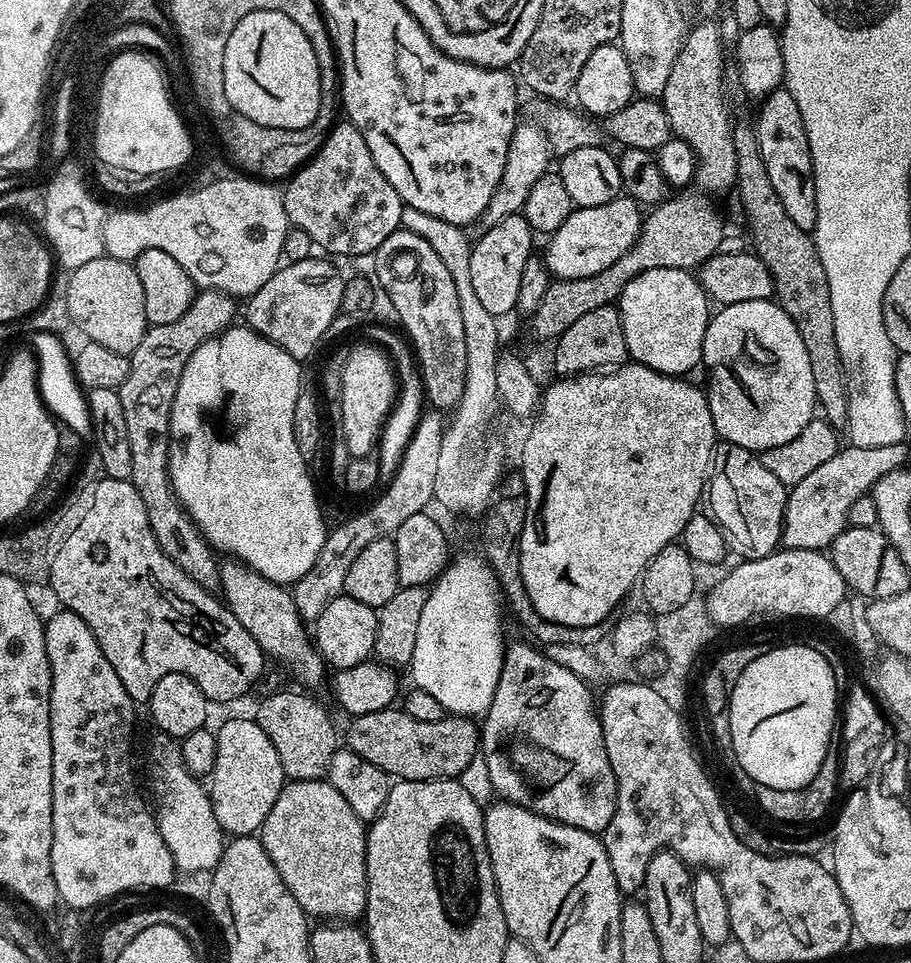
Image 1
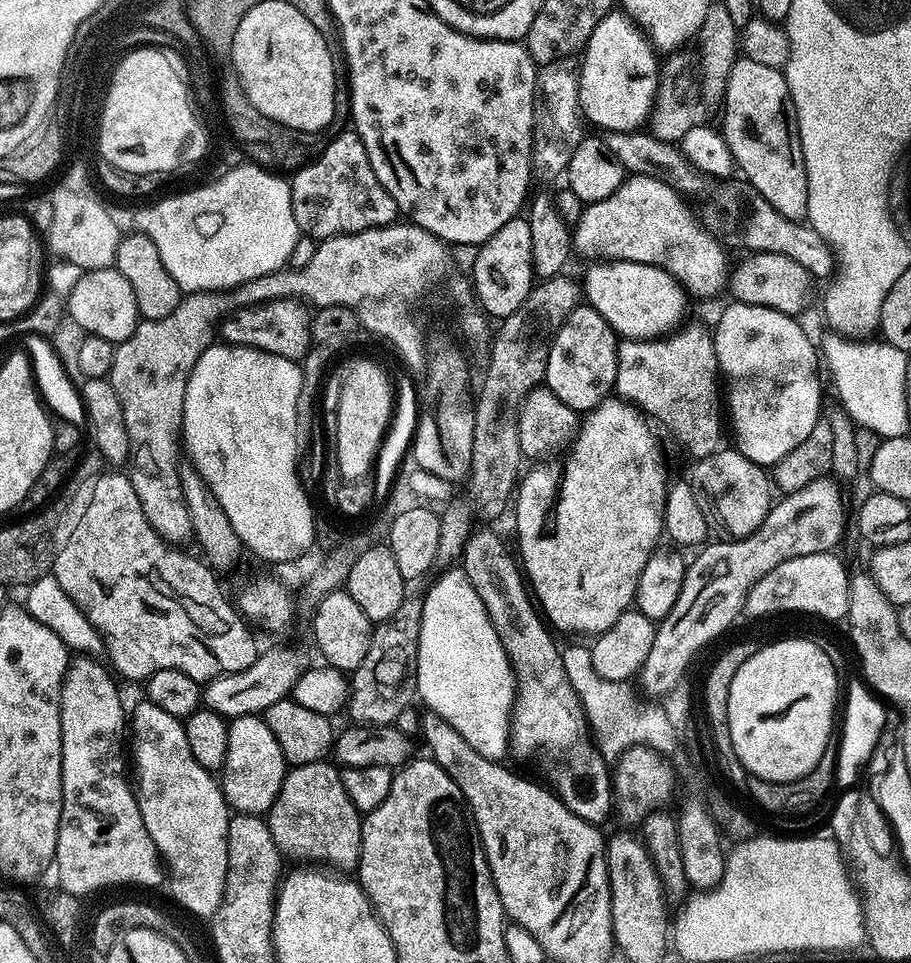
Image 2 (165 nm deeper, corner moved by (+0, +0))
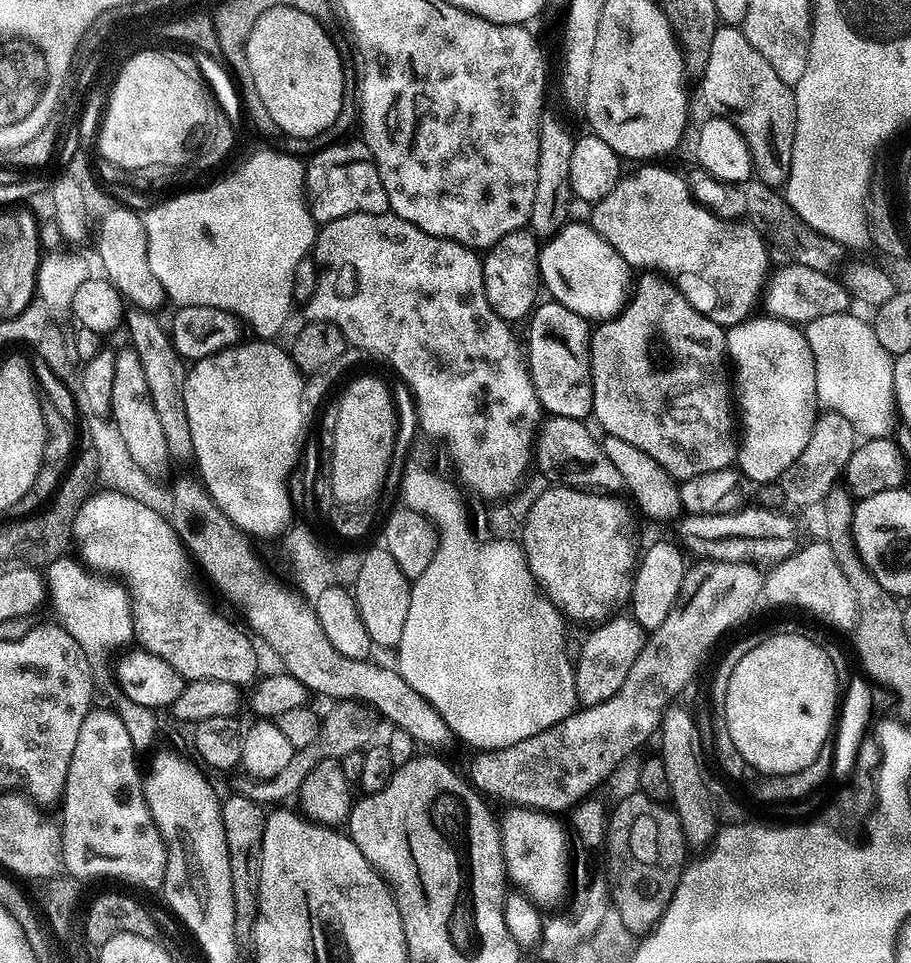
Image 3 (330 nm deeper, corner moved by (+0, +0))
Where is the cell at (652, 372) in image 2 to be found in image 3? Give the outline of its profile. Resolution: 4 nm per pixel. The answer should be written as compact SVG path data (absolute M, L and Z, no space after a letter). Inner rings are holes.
M648 270L635 281L624 311L591 329L588 369L592 371L592 416L607 435L622 438L650 454L672 479L683 482L698 474L736 464L738 428L734 423L734 384L730 379L725 329L694 310L671 279Z

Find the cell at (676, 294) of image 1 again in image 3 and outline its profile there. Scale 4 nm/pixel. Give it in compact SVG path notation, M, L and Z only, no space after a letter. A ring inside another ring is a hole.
M591 223L565 224L556 235L547 237L540 249L540 282L547 295L589 322L608 320L624 311L634 284L632 272L622 254L595 232Z

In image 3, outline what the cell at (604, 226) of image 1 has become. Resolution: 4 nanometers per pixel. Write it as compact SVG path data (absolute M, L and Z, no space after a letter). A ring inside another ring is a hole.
M640 166L633 176L621 175L614 190L610 190L606 198L595 201L590 221L592 228L622 254L628 265L640 267L640 270L655 270L671 278L690 306L706 314L706 318L721 326L741 324L757 311L770 275L765 237L751 223L729 222L704 208L692 196L683 175L668 168L652 167L656 166Z

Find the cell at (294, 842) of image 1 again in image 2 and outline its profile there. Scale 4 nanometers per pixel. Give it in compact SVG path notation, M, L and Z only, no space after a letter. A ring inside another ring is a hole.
M327 759L297 764L285 771L278 798L266 813L270 834L274 834L274 842L281 853L310 856L314 862L326 860L330 863L327 865L340 870L355 869L359 865L362 814L354 802L350 802L340 773L341 769Z

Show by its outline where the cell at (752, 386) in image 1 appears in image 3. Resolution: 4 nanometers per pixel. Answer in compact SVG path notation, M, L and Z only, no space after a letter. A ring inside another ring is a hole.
M756 314L741 324L731 325L726 335L728 359L734 369L734 400L738 405L738 471L745 481L751 483L752 480L756 484L779 481L786 466L791 466L794 458L802 454L818 415L816 371L812 351L803 331L797 325L767 314Z

